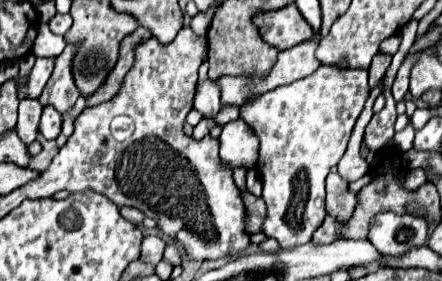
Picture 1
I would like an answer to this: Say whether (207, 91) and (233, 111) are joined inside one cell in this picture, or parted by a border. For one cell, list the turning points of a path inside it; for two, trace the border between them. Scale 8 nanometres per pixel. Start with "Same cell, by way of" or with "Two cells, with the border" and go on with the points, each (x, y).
Two cells, with the border (213, 122), (213, 118), (216, 116), (216, 113), (220, 112), (222, 105)

